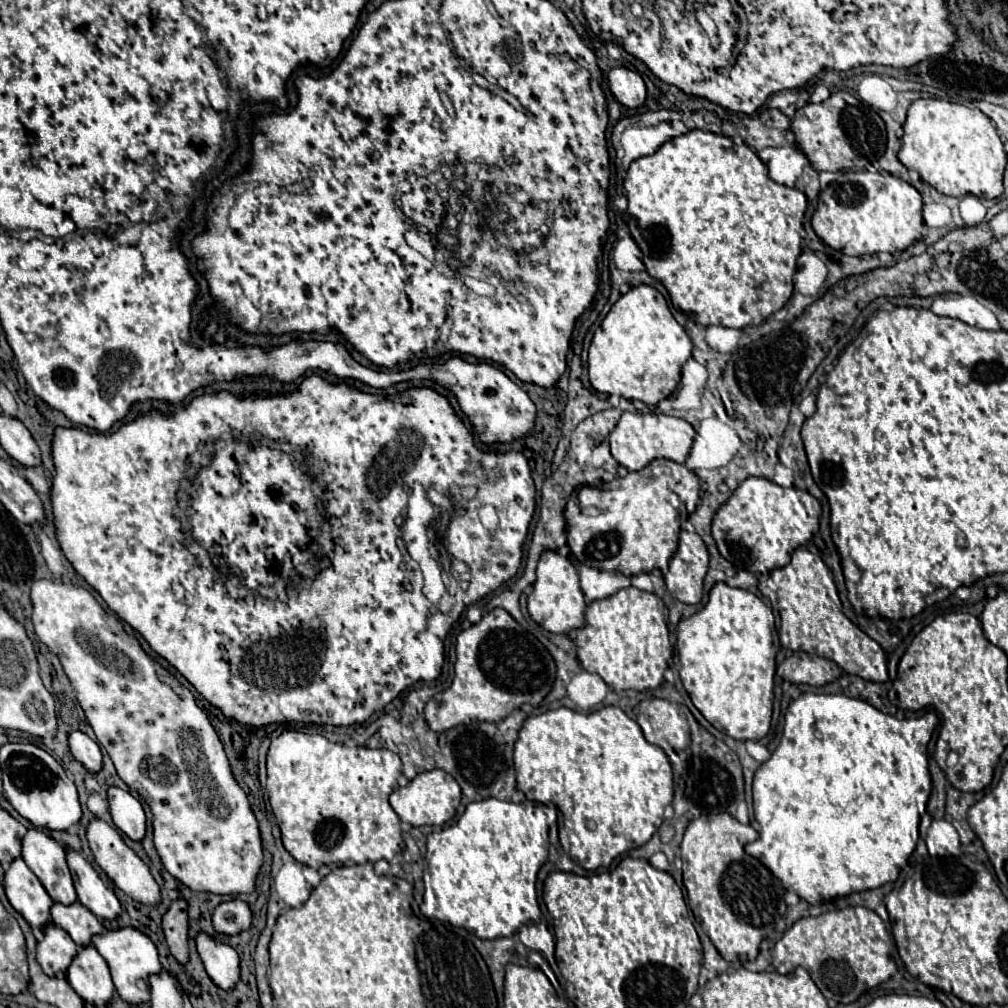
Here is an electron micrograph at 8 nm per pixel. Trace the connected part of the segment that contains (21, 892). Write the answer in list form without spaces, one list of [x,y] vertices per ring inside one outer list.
[[[22,858],[10,862],[4,874],[4,890],[14,910],[20,912],[30,926],[44,928],[48,924],[52,898],[48,898],[42,882],[32,874]]]

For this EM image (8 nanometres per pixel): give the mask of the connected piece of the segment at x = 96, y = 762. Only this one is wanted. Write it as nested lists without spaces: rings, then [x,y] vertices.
[[[74,730],[70,732],[68,742],[70,742],[70,752],[74,754],[74,758],[80,760],[90,772],[98,772],[102,768],[102,754],[98,744],[92,738],[88,738],[80,730]]]

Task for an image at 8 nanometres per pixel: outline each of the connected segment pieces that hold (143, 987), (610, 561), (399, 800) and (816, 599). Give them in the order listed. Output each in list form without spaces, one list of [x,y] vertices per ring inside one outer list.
[[[122,926],[122,928],[104,930],[104,934],[96,934],[96,938],[92,938],[92,944],[96,946],[96,950],[108,962],[118,994],[124,1000],[128,1000],[130,1004],[148,1002],[150,1000],[148,976],[158,974],[162,970],[162,966],[158,962],[158,950],[156,950],[154,942],[142,930],[132,928],[132,926]]]
[[[656,458],[650,462],[644,470],[630,472],[624,478],[614,478],[612,482],[606,482],[598,488],[584,486],[578,488],[566,502],[564,518],[568,528],[568,544],[572,548],[572,556],[578,564],[596,566],[600,570],[618,570],[626,576],[650,572],[654,568],[660,568],[662,572],[668,570],[668,562],[672,554],[678,548],[678,534],[682,522],[688,520],[688,514],[696,510],[696,504],[700,500],[700,478],[696,472],[688,470],[684,464]]]
[[[434,768],[430,772],[418,774],[404,788],[398,788],[396,792],[392,792],[390,806],[400,816],[402,822],[408,822],[412,826],[442,826],[456,814],[456,808],[460,804],[460,794],[462,790],[454,780],[454,776],[440,768]]]
[[[805,547],[798,548],[792,554],[792,562],[788,566],[770,572],[767,585],[758,585],[758,588],[774,610],[781,646],[790,650],[804,650],[814,656],[824,656],[836,662],[844,672],[856,674],[862,680],[887,681],[887,656],[884,650],[844,616],[843,607],[838,604],[840,600],[833,574],[819,555]]]

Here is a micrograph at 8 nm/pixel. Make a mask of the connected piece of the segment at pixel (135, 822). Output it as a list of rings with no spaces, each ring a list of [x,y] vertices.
[[[120,788],[108,790],[108,804],[112,822],[118,830],[122,830],[130,840],[142,842],[146,836],[146,814],[140,804],[130,792]]]

